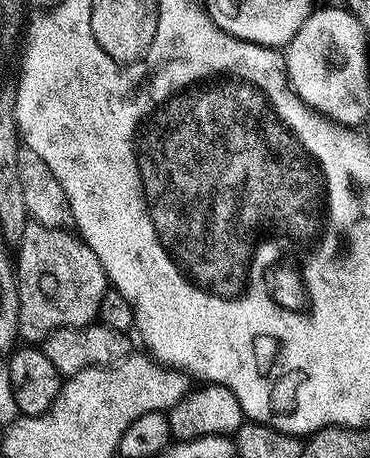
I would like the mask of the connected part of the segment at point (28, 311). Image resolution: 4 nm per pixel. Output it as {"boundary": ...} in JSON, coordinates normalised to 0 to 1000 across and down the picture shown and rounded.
{"boundary":[[[76,480],[68,513],[46,537],[46,620],[51,627],[51,736],[73,749],[114,749],[149,718],[216,718],[265,694],[273,644],[295,629],[289,596],[273,583],[273,566],[251,557],[224,520],[178,498],[146,500]]]}

